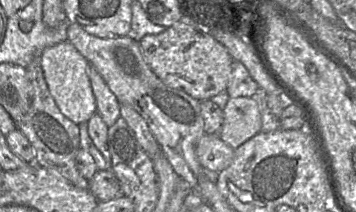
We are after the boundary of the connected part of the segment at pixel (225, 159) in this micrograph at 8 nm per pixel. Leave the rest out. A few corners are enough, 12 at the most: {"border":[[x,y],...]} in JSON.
{"border":[[204,134],[196,146],[201,166],[220,173],[235,150],[218,134]]}

